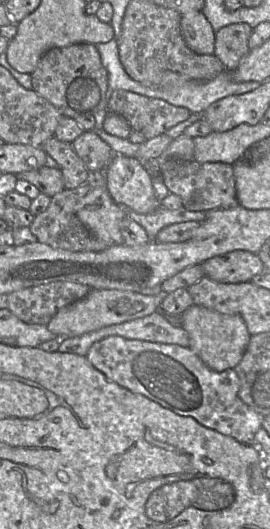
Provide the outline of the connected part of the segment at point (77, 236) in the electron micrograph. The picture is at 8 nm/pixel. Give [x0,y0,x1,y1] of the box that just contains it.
[30,183,111,252]

